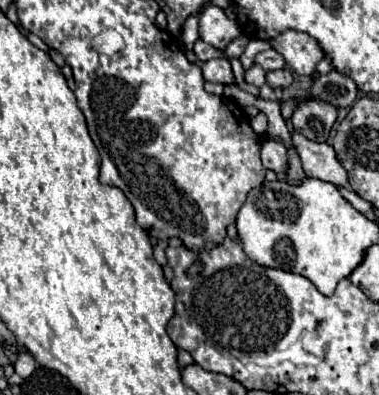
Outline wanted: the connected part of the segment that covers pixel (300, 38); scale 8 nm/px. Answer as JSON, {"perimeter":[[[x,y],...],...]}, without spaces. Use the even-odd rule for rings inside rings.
{"perimeter":[[[285,31],[269,41],[283,55],[285,63],[299,75],[313,75],[315,65],[323,59],[323,51],[313,37],[299,31]]]}

